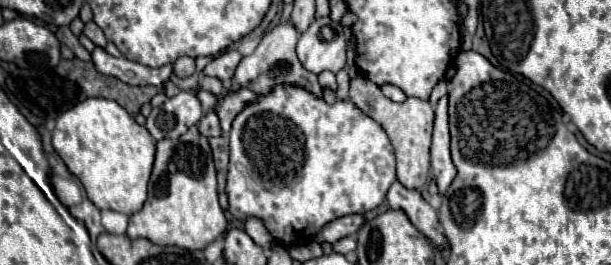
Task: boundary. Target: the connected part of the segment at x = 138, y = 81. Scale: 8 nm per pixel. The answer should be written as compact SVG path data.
M94 48L92 52L92 62L98 68L98 72L114 76L130 86L162 86L170 74L172 74L172 66L162 66L162 68L150 68L138 62L132 62L128 58L114 58L110 56L104 48Z

